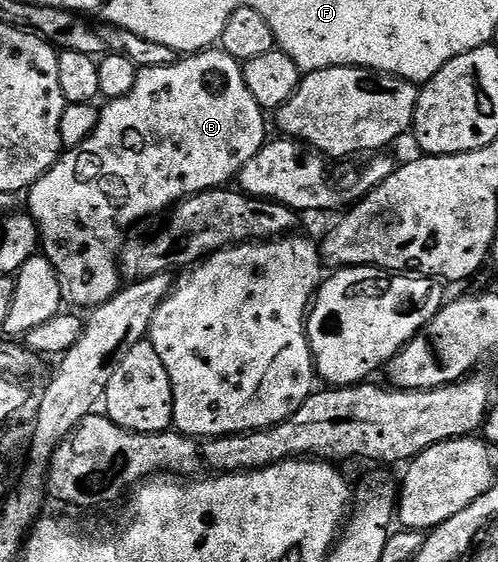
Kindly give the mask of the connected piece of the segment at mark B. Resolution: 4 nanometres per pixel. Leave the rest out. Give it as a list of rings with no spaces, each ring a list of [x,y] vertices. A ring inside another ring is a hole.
[[[219,47],[185,56],[183,59],[177,60],[175,65],[139,70],[134,79],[134,87],[130,89],[130,95],[108,101],[105,106],[100,109],[98,127],[94,129],[90,139],[86,139],[86,143],[78,143],[78,147],[61,152],[60,159],[54,163],[54,167],[41,175],[26,193],[26,198],[28,197],[27,212],[31,213],[36,221],[36,226],[40,228],[43,256],[47,257],[49,263],[55,267],[56,274],[60,277],[60,283],[64,286],[67,300],[73,301],[76,305],[88,305],[87,307],[106,303],[122,287],[118,258],[121,249],[124,248],[126,234],[120,230],[120,225],[132,225],[135,221],[144,221],[147,217],[154,216],[155,213],[162,212],[161,214],[163,214],[186,197],[192,197],[196,193],[205,193],[207,189],[227,186],[229,184],[227,181],[235,182],[239,178],[242,167],[246,167],[246,163],[250,163],[250,159],[254,159],[260,148],[266,143],[266,136],[264,137],[265,110],[261,109],[258,99],[254,99],[254,95],[250,95],[250,87],[246,87],[241,62],[226,55],[224,50]]]

